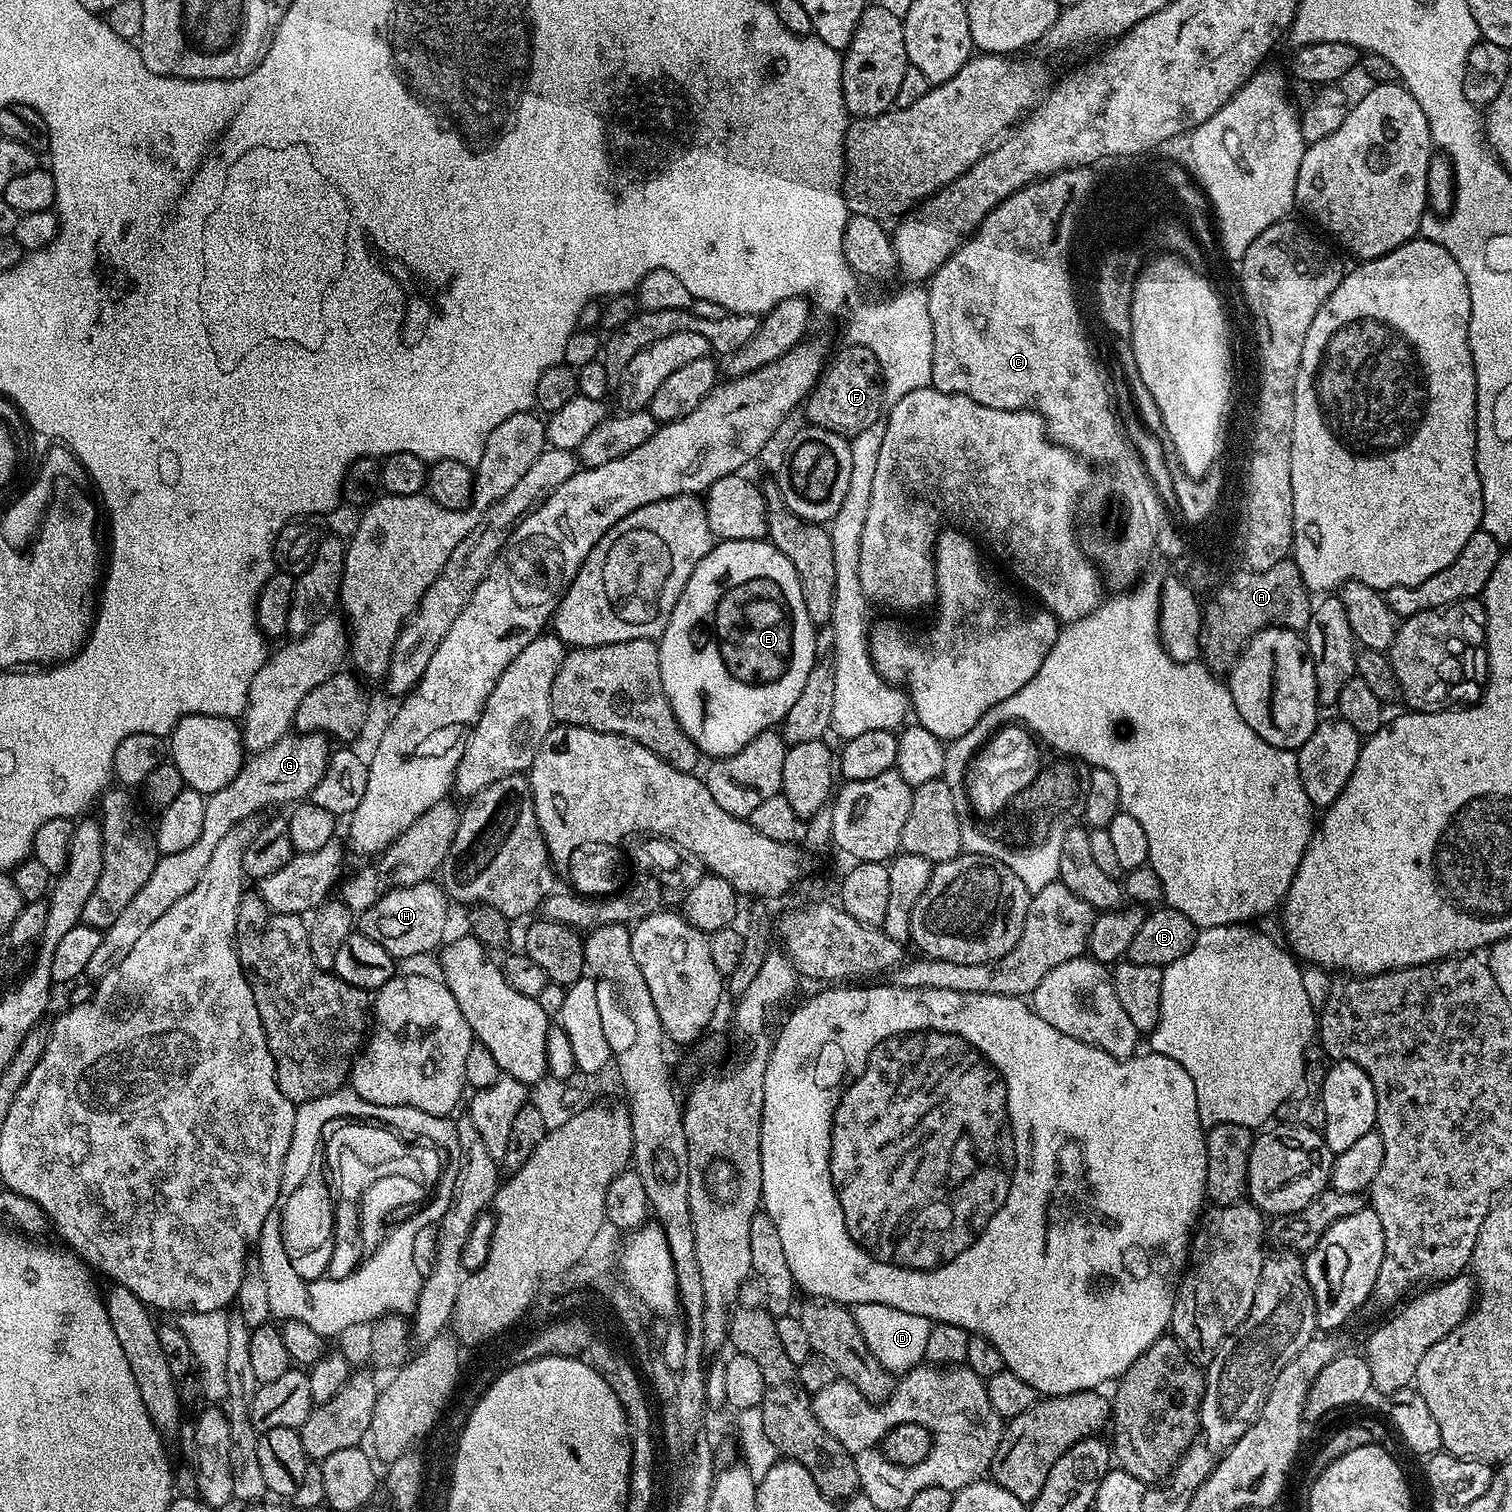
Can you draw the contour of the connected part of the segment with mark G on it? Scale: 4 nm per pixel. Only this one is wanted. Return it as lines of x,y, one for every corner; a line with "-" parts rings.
318,732
289,734
274,742
274,746
245,759
234,782
230,782
230,786
222,786
222,790
211,793
205,799
206,818
202,818
202,834
198,834
198,842
186,850
178,850
178,854
163,854
157,859
154,874
150,874
146,886
134,894
134,902
130,902
130,906
118,914
114,926
103,929
90,962
86,962
85,973
89,977
99,978
114,970
114,966
118,966
118,962
122,962
122,958
134,950
134,942
146,934
146,929
154,926
154,922
158,922
158,918
162,918
162,914
166,914
166,910
170,910
170,906
174,906
182,894
190,894
190,890
194,890
206,862
210,862
214,846
218,846
218,842
230,834
235,824
253,819
260,814
256,812
263,808
272,808
275,804
292,806
311,794
328,765
328,744
329,737

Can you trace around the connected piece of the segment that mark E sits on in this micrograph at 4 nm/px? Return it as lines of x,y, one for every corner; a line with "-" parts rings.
767,539
762,540
722,540
713,543
711,550
694,566
694,574
690,574
690,582
682,590
674,610
670,614
670,622
664,633
658,637
660,650
660,673
662,686
666,690
666,698
674,710
674,718
686,730
686,734
695,742
701,753
708,758
719,758
738,754
746,742
750,742
758,734
775,729
784,719
784,715
798,702
798,694
802,694
802,686
806,686
806,678
810,678
810,670
818,662
815,648
817,629
806,614
806,602
802,602
802,586
798,582
798,574
794,566
790,566
790,558
782,554

